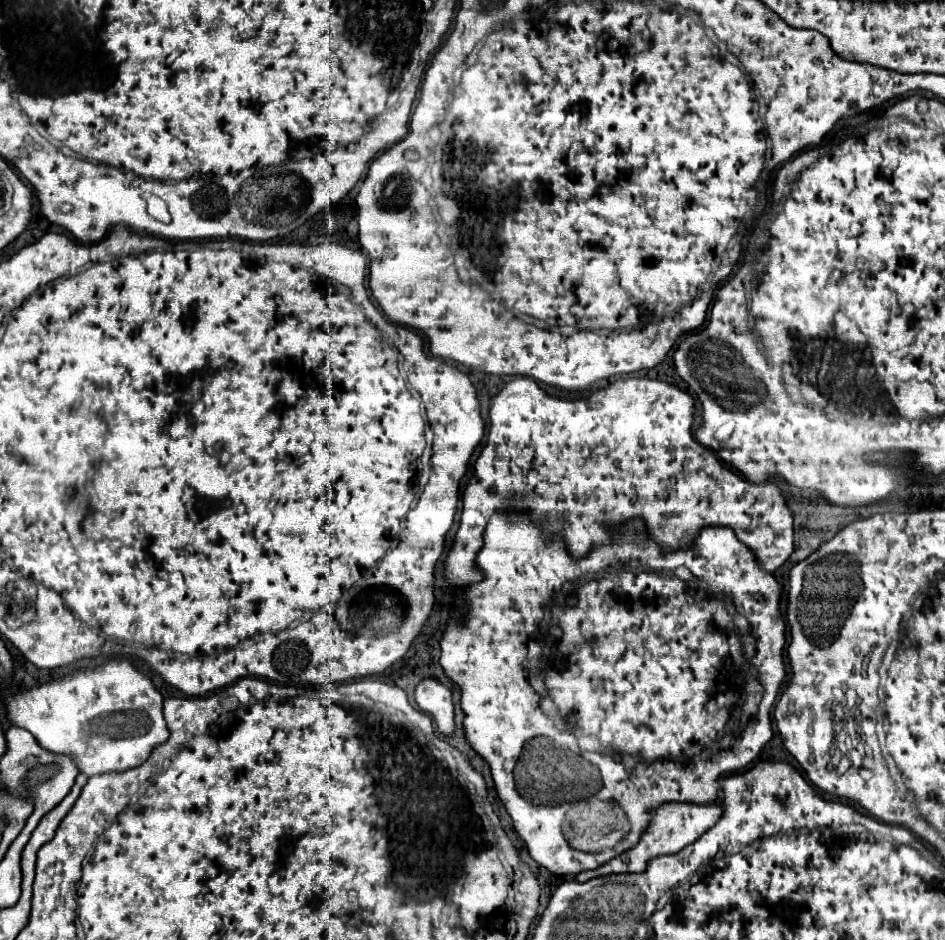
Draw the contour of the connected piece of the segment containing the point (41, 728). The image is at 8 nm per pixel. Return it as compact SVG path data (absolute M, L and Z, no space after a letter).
M128 658L124 660L108 660L96 670L76 672L68 678L48 682L44 686L32 688L28 692L8 696L8 718L14 726L28 730L42 748L68 754L76 760L76 766L86 776L104 774L104 772L120 772L134 766L140 766L152 752L156 744L162 744L168 738L168 728L162 716L162 696L154 688L152 680L144 676Z

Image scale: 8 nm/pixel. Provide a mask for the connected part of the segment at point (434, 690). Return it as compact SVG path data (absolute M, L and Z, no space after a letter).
M424 678L420 680L420 684L414 690L414 698L416 704L420 706L420 710L424 710L426 714L430 714L436 724L438 730L446 736L450 736L454 732L454 704L452 704L452 692L440 684L438 680L432 678Z

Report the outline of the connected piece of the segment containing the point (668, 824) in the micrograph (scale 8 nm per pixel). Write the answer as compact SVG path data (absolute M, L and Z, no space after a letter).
M664 804L664 806L660 806L656 810L656 816L654 816L652 824L644 832L644 836L640 838L636 848L630 848L628 852L624 852L618 858L602 864L596 870L580 872L576 876L576 880L578 882L588 882L588 880L592 880L596 876L606 876L606 874L628 874L628 872L638 874L638 872L644 872L652 858L658 858L662 854L676 854L676 852L680 852L684 846L692 844L708 828L712 828L720 820L720 816L722 816L722 806L718 806L718 804L706 804L706 806L698 806L698 804Z

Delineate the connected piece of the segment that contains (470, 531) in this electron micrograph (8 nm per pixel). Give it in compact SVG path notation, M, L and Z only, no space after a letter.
M648 377L619 378L606 388L598 388L576 400L552 396L532 378L514 378L508 382L490 402L488 442L474 464L476 476L468 480L464 490L460 528L446 558L444 572L452 588L480 580L474 558L482 548L488 516L500 508L530 508L534 516L552 518L554 524L560 524L560 534L568 540L568 550L576 556L584 556L592 544L611 544L611 530L616 522L644 518L650 536L664 550L690 546L704 526L730 526L756 552L764 570L774 572L780 568L794 550L792 512L786 500L776 484L750 484L734 468L720 462L712 450L704 448L692 434L692 414L694 400L690 394Z

